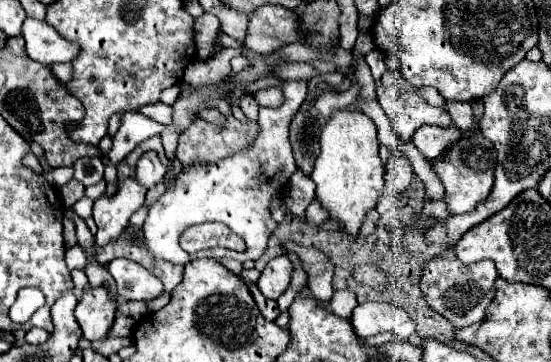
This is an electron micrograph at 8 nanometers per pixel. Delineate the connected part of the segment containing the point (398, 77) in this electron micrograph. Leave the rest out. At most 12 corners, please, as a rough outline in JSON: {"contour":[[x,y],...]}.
{"contour":[[402,72],[376,81],[384,108],[408,142],[420,126],[454,124],[444,108],[430,106]]}

